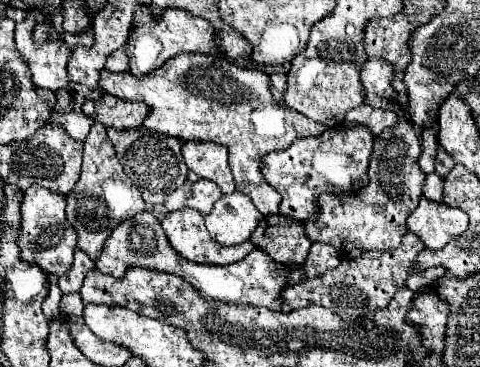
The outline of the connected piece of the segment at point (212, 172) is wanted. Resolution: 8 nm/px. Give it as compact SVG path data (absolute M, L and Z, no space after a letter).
M188 141L182 149L186 165L190 171L198 173L202 179L214 181L220 191L232 193L234 191L234 177L228 167L228 149L218 143L194 143Z

